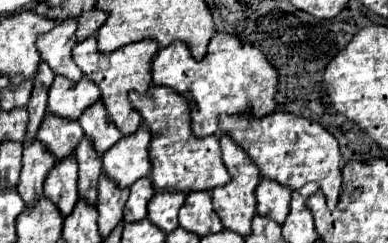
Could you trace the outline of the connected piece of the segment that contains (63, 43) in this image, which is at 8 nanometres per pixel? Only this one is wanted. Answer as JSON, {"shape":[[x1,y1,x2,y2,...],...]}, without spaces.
{"shape":[[74,19,62,21,52,31,48,31,46,35,40,35,36,41,36,47,38,47,42,61,56,75,64,75,76,83,82,79,82,71,72,61,72,49,76,45,74,31,76,31]]}

